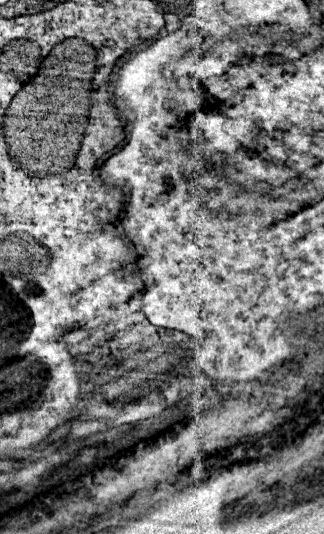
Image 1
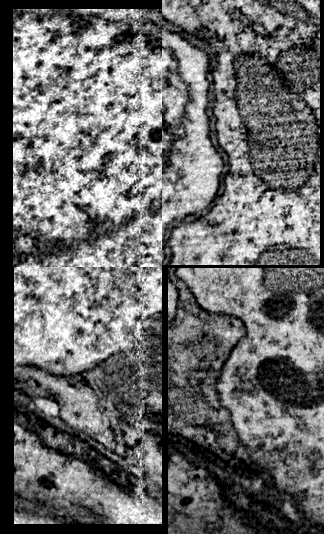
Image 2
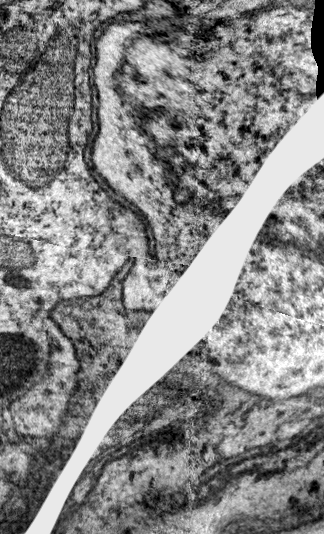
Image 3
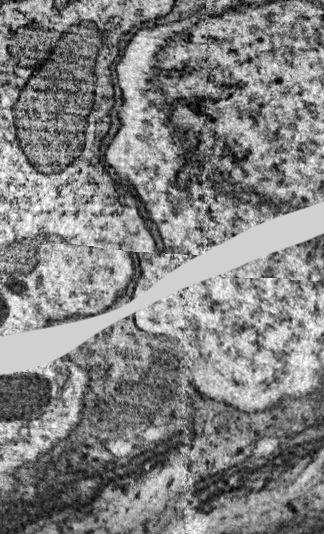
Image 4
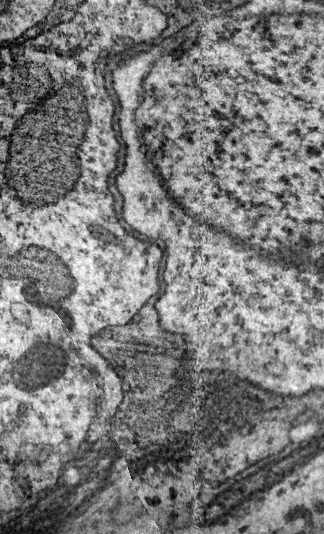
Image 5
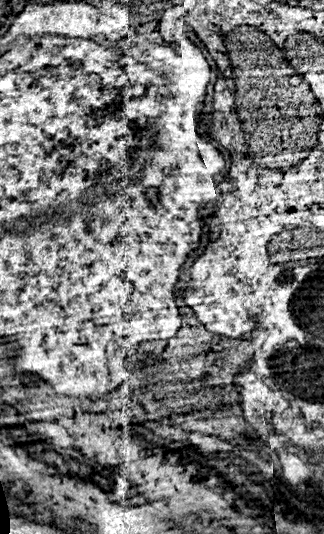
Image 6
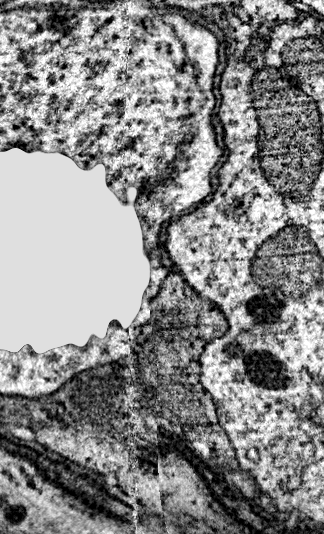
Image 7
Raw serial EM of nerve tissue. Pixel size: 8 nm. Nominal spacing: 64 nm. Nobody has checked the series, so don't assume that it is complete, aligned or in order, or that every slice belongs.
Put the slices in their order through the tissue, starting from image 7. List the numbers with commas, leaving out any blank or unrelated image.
7, 5, 2, 3, 4, 6, 1

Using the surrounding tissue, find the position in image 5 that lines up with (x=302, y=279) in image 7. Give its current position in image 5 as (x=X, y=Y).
(x=7, y=269)

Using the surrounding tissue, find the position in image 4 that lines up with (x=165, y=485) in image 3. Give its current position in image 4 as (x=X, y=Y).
(x=164, y=505)

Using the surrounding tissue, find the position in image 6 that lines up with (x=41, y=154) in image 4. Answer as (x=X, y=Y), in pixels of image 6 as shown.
(x=292, y=157)

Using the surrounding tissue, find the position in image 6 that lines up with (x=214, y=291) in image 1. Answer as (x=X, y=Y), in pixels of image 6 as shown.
(x=109, y=300)

